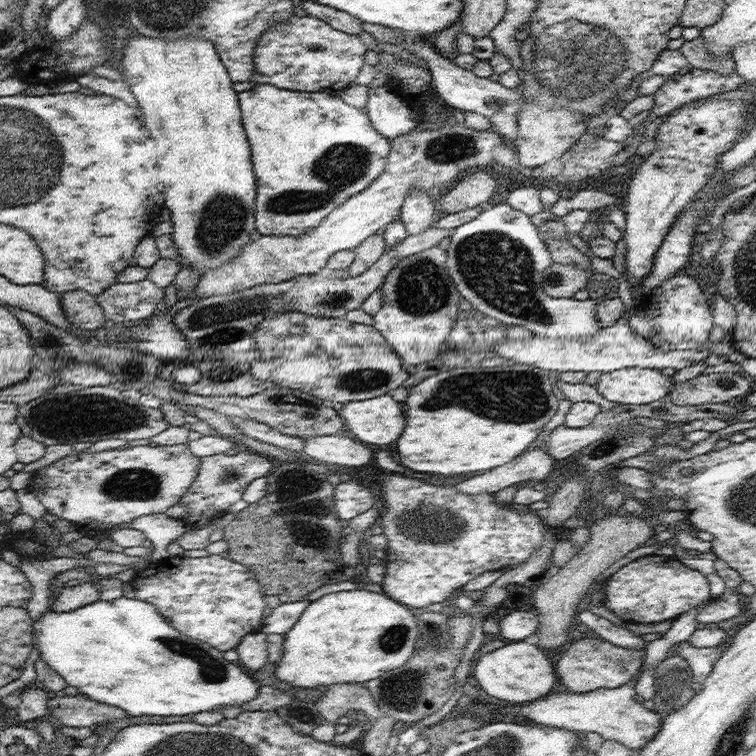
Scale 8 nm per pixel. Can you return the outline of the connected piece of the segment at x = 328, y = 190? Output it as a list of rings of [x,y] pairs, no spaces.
[[[257,84],[238,93],[241,120],[256,177],[255,230],[260,235],[300,236],[315,229],[345,200],[362,192],[384,170],[391,146],[360,108],[325,92],[298,92]]]

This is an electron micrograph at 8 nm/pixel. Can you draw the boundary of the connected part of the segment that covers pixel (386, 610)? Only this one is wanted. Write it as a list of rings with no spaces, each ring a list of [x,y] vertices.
[[[362,588],[342,590],[326,594],[310,602],[300,616],[300,622],[285,634],[282,658],[276,666],[276,676],[286,682],[286,686],[316,688],[318,684],[330,686],[343,682],[366,682],[382,676],[388,670],[400,668],[416,652],[418,628],[416,618],[410,608],[384,593],[370,592]]]

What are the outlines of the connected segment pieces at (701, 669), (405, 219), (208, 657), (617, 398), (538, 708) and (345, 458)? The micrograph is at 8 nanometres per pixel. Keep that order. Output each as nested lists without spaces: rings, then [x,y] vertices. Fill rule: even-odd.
[[[689,640],[679,642],[679,654],[685,658],[693,672],[691,687],[695,692],[700,692],[705,678],[712,672],[714,664],[729,647],[730,640],[712,648],[698,648],[691,645]]]
[[[414,189],[405,196],[399,218],[410,236],[423,233],[435,224],[437,203],[430,199],[429,193],[431,192]]]
[[[120,597],[114,600],[100,600],[98,599],[93,604],[72,610],[70,612],[44,612],[43,615],[33,622],[32,625],[33,639],[35,640],[35,647],[38,649],[39,658],[49,664],[70,686],[76,686],[79,693],[86,696],[92,696],[92,700],[96,702],[106,702],[106,704],[114,704],[122,710],[126,710],[130,716],[184,716],[184,714],[196,714],[196,712],[214,711],[220,709],[220,706],[240,706],[249,700],[254,700],[258,696],[258,682],[252,680],[248,674],[244,673],[240,667],[233,664],[232,661],[224,658],[224,652],[218,648],[214,648],[211,644],[196,640],[177,631],[170,621],[165,618],[163,614],[152,605],[143,600],[135,598]]]
[[[624,368],[603,373],[597,381],[597,390],[618,405],[643,405],[669,395],[674,381],[663,370]]]
[[[636,678],[632,680],[632,682],[623,684],[618,688],[598,688],[596,690],[592,690],[586,693],[576,693],[569,690],[569,692],[561,691],[560,693],[554,694],[545,694],[544,696],[538,697],[536,700],[531,700],[530,702],[523,702],[522,704],[516,704],[514,708],[510,708],[512,710],[512,714],[524,714],[524,716],[528,716],[528,718],[532,718],[532,720],[540,725],[545,726],[557,726],[558,728],[565,728],[566,730],[574,730],[580,732],[581,734],[586,734],[588,732],[597,732],[603,737],[603,740],[617,740],[618,742],[622,742],[627,745],[634,753],[637,752],[640,748],[642,748],[645,744],[648,744],[649,740],[653,740],[657,735],[657,732],[660,732],[661,724],[663,723],[663,716],[656,711],[649,710],[648,708],[644,707],[641,702],[638,702],[634,699],[635,695],[635,687],[634,682],[636,682]]]
[[[336,434],[308,437],[303,451],[314,463],[338,466],[366,466],[374,452],[370,446],[354,437]]]

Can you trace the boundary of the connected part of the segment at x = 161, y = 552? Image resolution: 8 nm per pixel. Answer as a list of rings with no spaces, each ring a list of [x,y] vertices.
[[[168,513],[139,516],[130,522],[130,528],[142,531],[145,538],[151,540],[154,546],[151,562],[168,558],[168,544],[180,538],[190,528],[181,517],[172,518]]]

